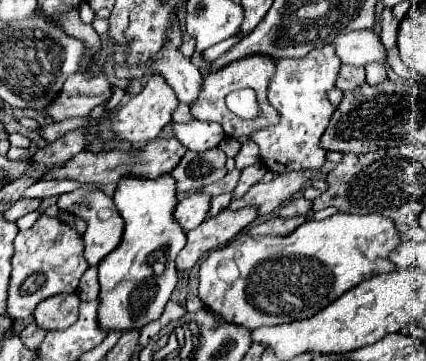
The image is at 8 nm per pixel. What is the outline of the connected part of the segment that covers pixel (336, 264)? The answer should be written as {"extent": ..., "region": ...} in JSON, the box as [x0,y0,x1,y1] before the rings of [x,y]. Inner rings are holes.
{"extent":[199,214,403,328],"region":[[[333,214],[321,222],[311,220],[301,224],[287,238],[263,238],[263,236],[237,236],[227,248],[209,252],[199,268],[199,298],[217,314],[225,316],[227,322],[235,322],[247,328],[289,324],[295,320],[305,320],[315,316],[319,310],[335,302],[343,292],[357,286],[359,282],[395,270],[389,254],[403,242],[395,222],[387,216],[351,216]]]}

